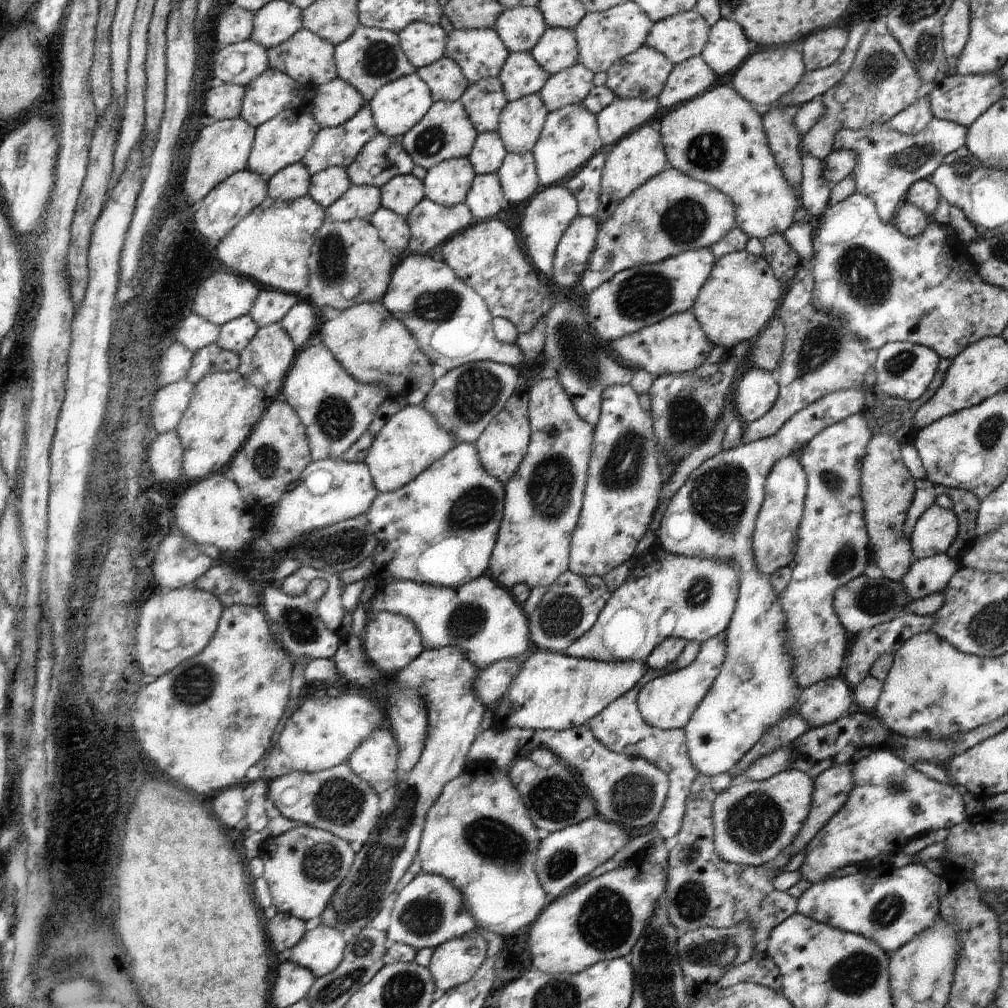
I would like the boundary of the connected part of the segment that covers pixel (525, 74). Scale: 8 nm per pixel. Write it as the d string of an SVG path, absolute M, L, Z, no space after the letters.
M531 52L510 53L498 76L507 102L540 93L550 78L532 57Z

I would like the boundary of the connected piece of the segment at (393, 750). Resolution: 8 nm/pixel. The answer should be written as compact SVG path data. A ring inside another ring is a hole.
M380 728L360 742L345 764L376 794L381 794L399 782L398 754L400 750L390 729Z

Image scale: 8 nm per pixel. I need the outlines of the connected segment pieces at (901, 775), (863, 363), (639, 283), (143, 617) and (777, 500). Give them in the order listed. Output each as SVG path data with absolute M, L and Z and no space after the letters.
M881 749L868 754L865 758L852 765L852 782L854 788L846 800L846 804L828 820L815 838L804 848L804 862L798 872L802 879L810 884L817 884L827 880L839 868L873 859L878 854L890 853L892 857L901 851L912 838L929 831L950 829L964 820L966 815L965 802L957 790L947 785L928 778L922 772L915 770L913 764L908 764L894 754L891 749Z
M812 264L800 266L784 288L780 306L776 310L776 316L784 322L786 332L784 352L780 356L776 375L779 398L766 415L748 424L748 430L742 434L741 445L774 436L794 414L825 395L844 390L863 390L866 373L876 364L876 350L868 349L866 342L858 340L832 312L814 308L812 292L815 279L812 267Z
M702 248L678 254L663 262L640 264L616 273L611 280L588 294L584 318L590 332L604 344L609 344L674 314L691 310L716 262L709 248Z
M195 587L164 590L152 596L140 610L136 652L146 674L162 676L202 653L214 637L225 610L214 594Z
M790 455L780 458L770 474L765 477L764 502L760 508L755 530L752 536L754 562L758 572L768 576L788 567L794 561L794 536L802 520L805 497L807 494L807 477L801 469L798 456Z

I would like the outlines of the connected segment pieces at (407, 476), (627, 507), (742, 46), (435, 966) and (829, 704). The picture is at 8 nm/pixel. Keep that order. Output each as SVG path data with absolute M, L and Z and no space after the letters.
M407 405L378 432L363 464L369 469L379 493L394 492L409 484L458 444L456 436L438 426L434 416L421 405Z
M628 384L606 386L599 422L594 427L582 511L572 534L570 572L584 577L604 577L631 560L661 500L664 481L660 470L652 418L640 405L638 394Z
M721 19L710 27L708 44L706 44L701 58L717 76L724 76L728 72L738 69L751 55L758 53L760 49L762 50L744 35L744 30L736 22Z
M470 932L434 949L427 968L438 994L472 980L487 958L487 948L479 932Z
M836 676L800 689L796 709L814 729L847 715L852 703L853 690L842 676Z

